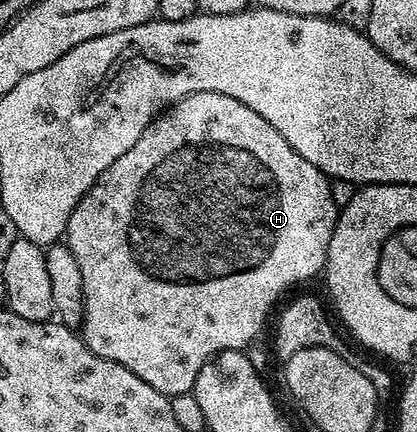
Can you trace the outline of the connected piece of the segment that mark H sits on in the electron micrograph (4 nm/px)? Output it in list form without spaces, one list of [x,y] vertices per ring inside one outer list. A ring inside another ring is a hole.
[[[195,92],[158,114],[151,125],[145,129],[143,136],[139,136],[139,140],[135,140],[135,144],[131,144],[131,148],[127,148],[127,152],[123,152],[123,156],[119,156],[119,160],[115,160],[115,164],[111,164],[111,168],[107,168],[107,172],[103,172],[103,176],[99,176],[99,180],[95,180],[93,187],[81,197],[79,204],[71,212],[69,223],[65,229],[69,251],[75,256],[75,260],[79,263],[79,272],[83,275],[85,319],[81,321],[79,333],[85,339],[87,348],[91,348],[91,352],[95,352],[95,356],[103,356],[103,360],[111,360],[115,364],[123,364],[123,368],[131,368],[131,372],[135,372],[135,376],[139,376],[139,380],[147,380],[147,384],[151,384],[151,388],[155,388],[155,392],[163,392],[170,396],[190,393],[203,364],[207,364],[209,358],[214,358],[216,354],[224,350],[244,351],[249,342],[262,333],[260,330],[264,328],[265,321],[269,318],[269,309],[276,304],[277,297],[284,290],[289,290],[292,286],[297,286],[300,282],[315,277],[316,274],[318,277],[324,271],[325,258],[329,255],[331,236],[335,232],[339,213],[339,207],[335,204],[335,200],[331,200],[329,184],[330,179],[327,175],[319,168],[315,168],[315,164],[307,164],[307,160],[303,160],[303,156],[299,156],[299,152],[295,152],[295,148],[291,148],[291,144],[287,144],[287,140],[283,140],[283,136],[279,136],[279,132],[275,132],[275,128],[271,128],[271,124],[267,124],[267,120],[263,120],[263,116],[259,116],[259,112],[247,108],[247,104],[243,104],[239,100],[231,100],[231,96],[223,96],[219,92]]]

